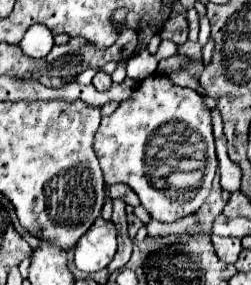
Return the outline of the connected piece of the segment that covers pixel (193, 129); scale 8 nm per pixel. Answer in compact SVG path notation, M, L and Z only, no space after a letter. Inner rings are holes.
M160 73L144 79L110 117L102 117L92 149L100 161L106 185L126 183L140 197L144 209L158 221L176 221L196 213L210 195L212 179L218 167L212 137L212 117L204 99L192 89L174 85L166 75ZM180 165L190 165L190 171L180 171Z

